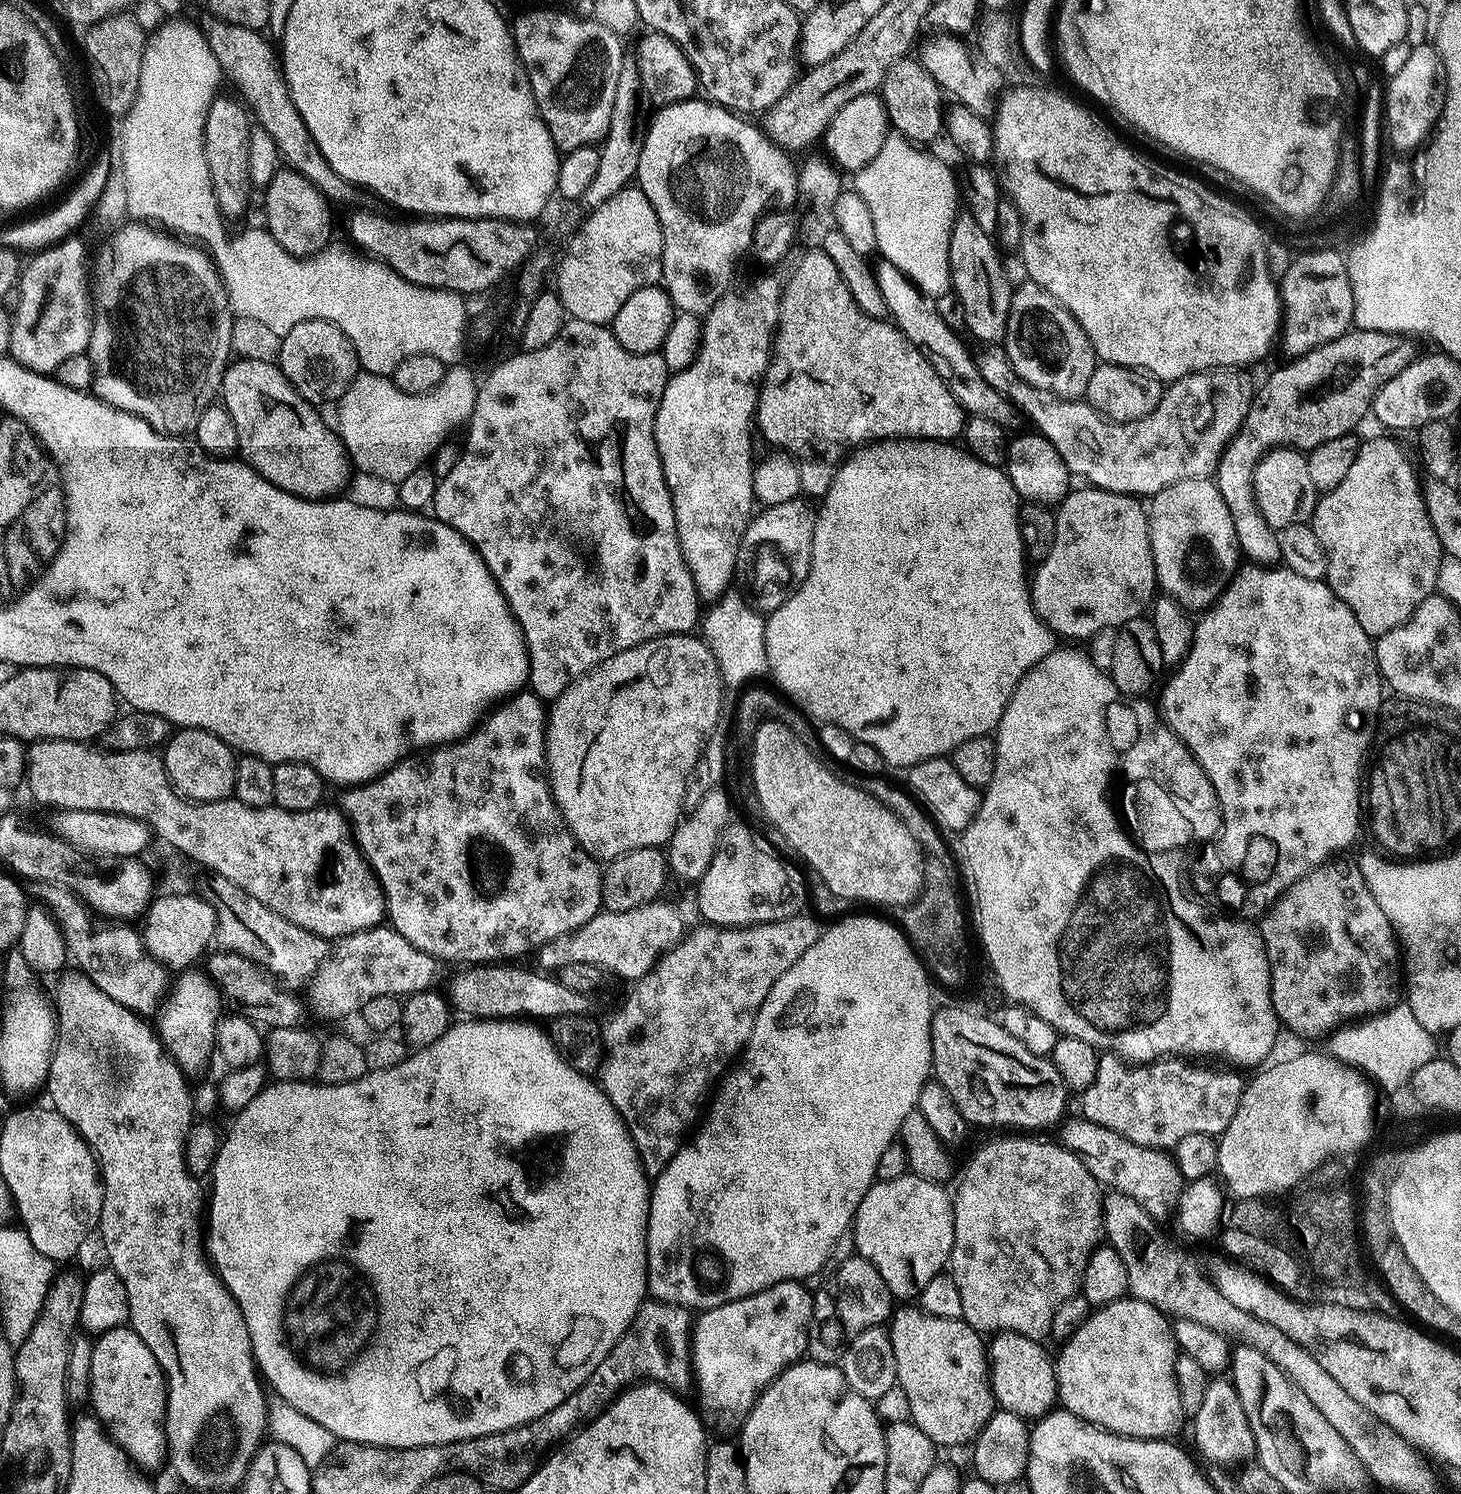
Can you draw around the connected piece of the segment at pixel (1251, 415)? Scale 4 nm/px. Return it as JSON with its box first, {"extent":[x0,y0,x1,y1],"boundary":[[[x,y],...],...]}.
{"extent":[1214,330,1414,568],"boundary":[[[1349,330],[1343,336],[1334,338],[1330,342],[1326,342],[1322,346],[1318,346],[1314,350],[1310,350],[1304,356],[1297,356],[1289,359],[1289,364],[1284,364],[1281,368],[1276,368],[1264,380],[1264,385],[1256,392],[1256,397],[1251,397],[1250,403],[1247,405],[1244,421],[1229,443],[1225,446],[1224,452],[1220,456],[1220,462],[1217,465],[1214,473],[1214,482],[1218,486],[1218,490],[1222,494],[1222,498],[1226,502],[1226,510],[1230,510],[1230,518],[1234,522],[1234,534],[1236,541],[1240,547],[1240,555],[1249,565],[1259,566],[1261,568],[1270,568],[1281,563],[1280,547],[1278,546],[1278,532],[1277,529],[1272,528],[1266,522],[1266,518],[1262,518],[1260,507],[1252,494],[1252,470],[1255,467],[1258,457],[1262,456],[1267,450],[1271,450],[1277,446],[1291,446],[1297,450],[1311,450],[1318,447],[1322,442],[1330,442],[1330,438],[1338,438],[1339,436],[1349,435],[1353,431],[1352,427],[1359,422],[1365,415],[1369,415],[1372,400],[1376,396],[1376,392],[1389,380],[1394,378],[1394,374],[1398,374],[1409,364],[1414,358],[1414,351],[1412,352],[1412,344],[1407,335],[1397,334],[1394,332],[1361,332],[1359,330]]]}

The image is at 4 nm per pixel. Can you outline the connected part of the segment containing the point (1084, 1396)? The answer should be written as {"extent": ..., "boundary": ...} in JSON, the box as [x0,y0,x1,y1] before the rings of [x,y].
{"extent":[1055,1298,1186,1440],"boundary":[[[1125,1298],[1107,1304],[1104,1308],[1095,1309],[1085,1320],[1081,1328],[1072,1335],[1069,1340],[1063,1341],[1060,1357],[1055,1357],[1056,1365],[1056,1391],[1059,1403],[1063,1411],[1073,1412],[1078,1418],[1087,1420],[1089,1424],[1095,1424],[1098,1428],[1104,1428],[1107,1432],[1114,1432],[1118,1436],[1135,1436],[1138,1440],[1158,1440],[1171,1437],[1171,1432],[1180,1424],[1180,1419],[1185,1419],[1186,1414],[1182,1410],[1182,1402],[1178,1398],[1178,1382],[1176,1381],[1174,1368],[1178,1355],[1176,1347],[1176,1335],[1172,1333],[1172,1324],[1169,1317],[1159,1312],[1154,1306],[1135,1298]]]}

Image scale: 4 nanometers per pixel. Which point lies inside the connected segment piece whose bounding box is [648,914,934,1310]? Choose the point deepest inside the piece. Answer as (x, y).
(775, 1176)

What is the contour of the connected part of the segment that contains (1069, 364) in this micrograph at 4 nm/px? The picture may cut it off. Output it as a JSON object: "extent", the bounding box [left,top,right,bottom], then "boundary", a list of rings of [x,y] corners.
{"extent":[1002,282,1098,400],"boundary":[[[1024,282],[1012,293],[1002,347],[1027,387],[1057,400],[1080,400],[1087,393],[1090,374],[1094,374],[1098,363],[1082,326],[1053,296],[1031,282]]]}

